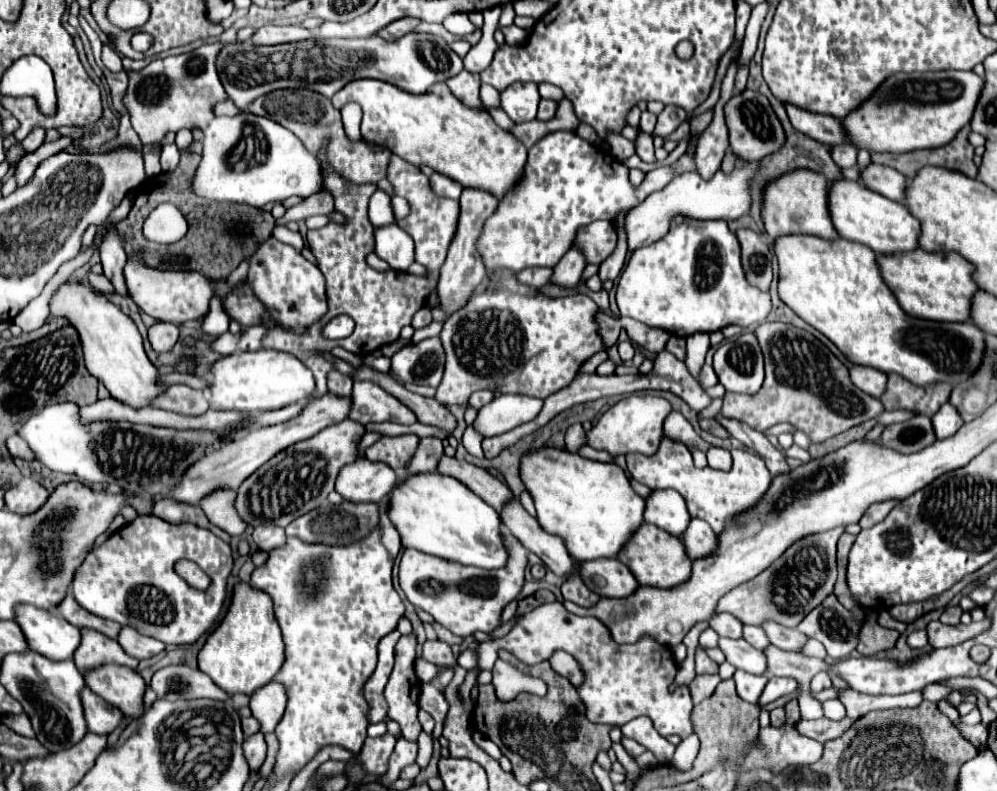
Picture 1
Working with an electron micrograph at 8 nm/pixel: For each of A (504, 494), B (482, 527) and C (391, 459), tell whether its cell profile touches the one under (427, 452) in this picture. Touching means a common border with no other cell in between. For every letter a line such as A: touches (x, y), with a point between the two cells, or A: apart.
A: touches (438, 462)
B: touches (416, 474)
C: touches (410, 457)

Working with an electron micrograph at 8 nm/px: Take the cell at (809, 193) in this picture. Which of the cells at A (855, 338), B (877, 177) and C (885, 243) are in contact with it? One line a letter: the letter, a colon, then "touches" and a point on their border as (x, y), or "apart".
A: touches (809, 235)
B: apart
C: touches (830, 212)

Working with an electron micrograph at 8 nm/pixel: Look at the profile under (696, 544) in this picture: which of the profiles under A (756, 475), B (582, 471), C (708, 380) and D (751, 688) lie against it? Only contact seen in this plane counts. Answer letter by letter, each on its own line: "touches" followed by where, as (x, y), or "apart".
A: touches (707, 525)
B: apart
C: apart
D: apart

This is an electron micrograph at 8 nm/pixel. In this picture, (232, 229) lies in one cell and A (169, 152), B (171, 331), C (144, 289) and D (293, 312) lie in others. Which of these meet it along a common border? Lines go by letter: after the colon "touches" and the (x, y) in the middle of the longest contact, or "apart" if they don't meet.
A: touches (176, 165)
B: apart
C: touches (172, 270)
D: touches (258, 247)

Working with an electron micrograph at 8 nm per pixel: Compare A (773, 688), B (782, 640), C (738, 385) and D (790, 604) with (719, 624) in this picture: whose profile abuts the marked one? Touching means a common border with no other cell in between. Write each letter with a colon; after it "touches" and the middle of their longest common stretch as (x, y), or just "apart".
A: apart
B: apart
C: apart
D: touches (731, 614)

